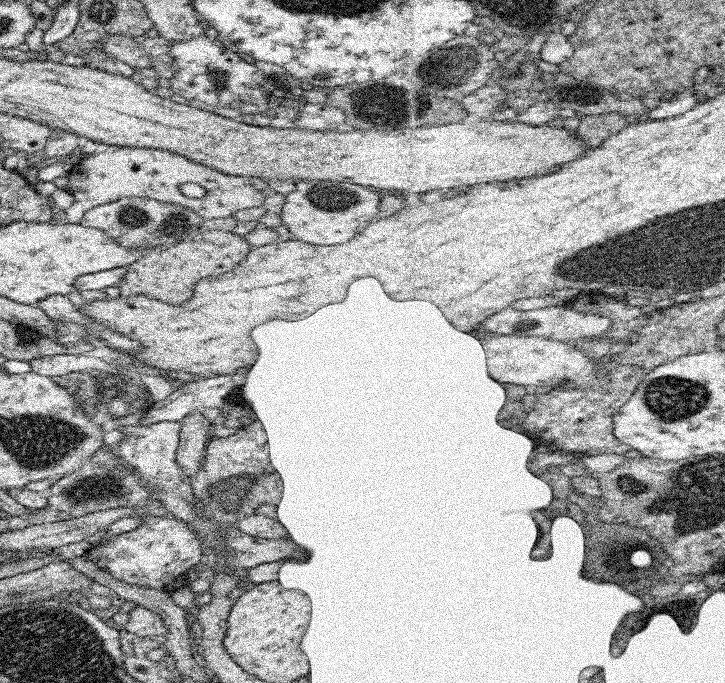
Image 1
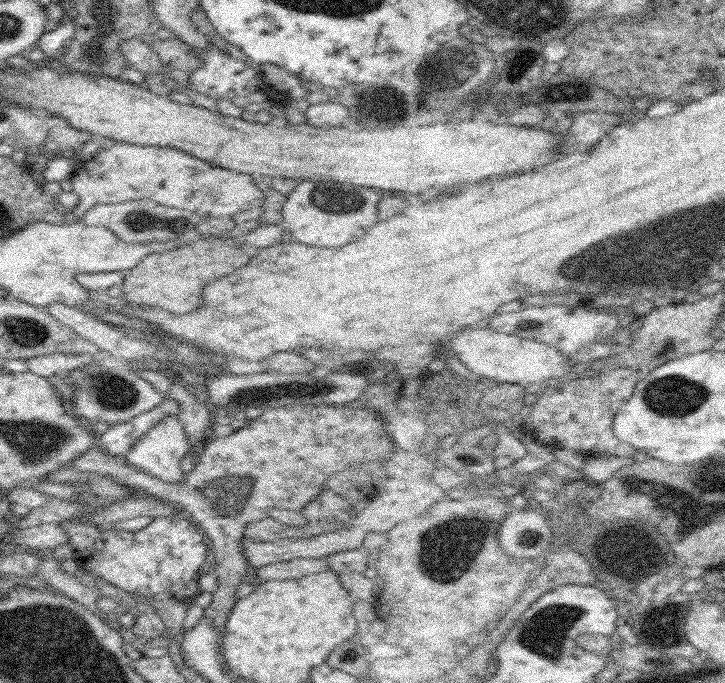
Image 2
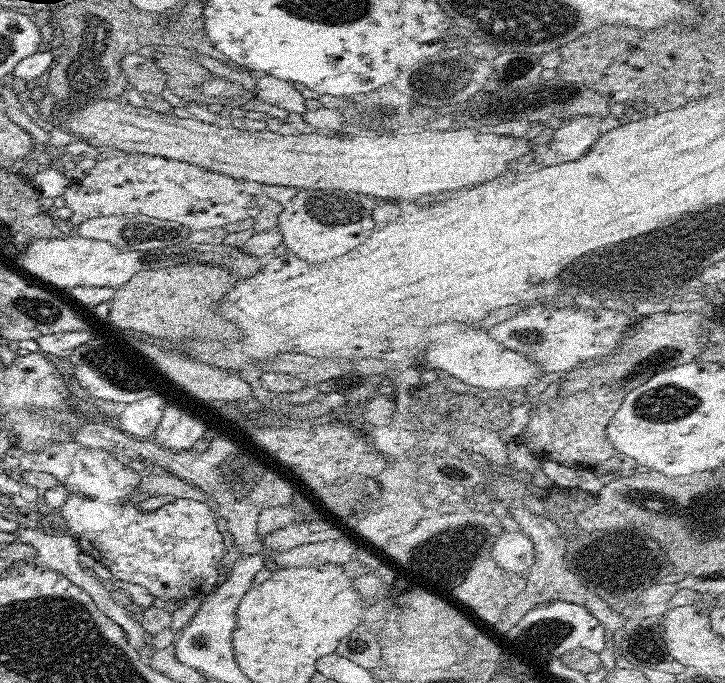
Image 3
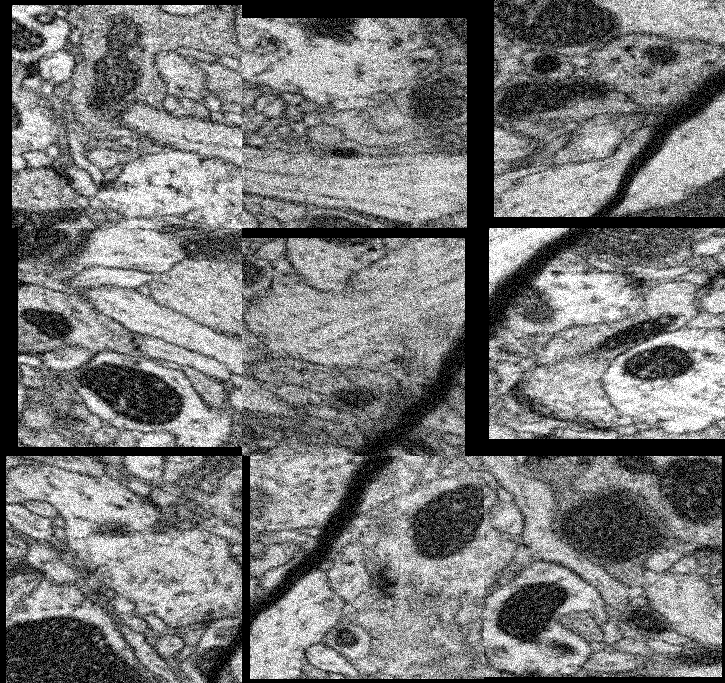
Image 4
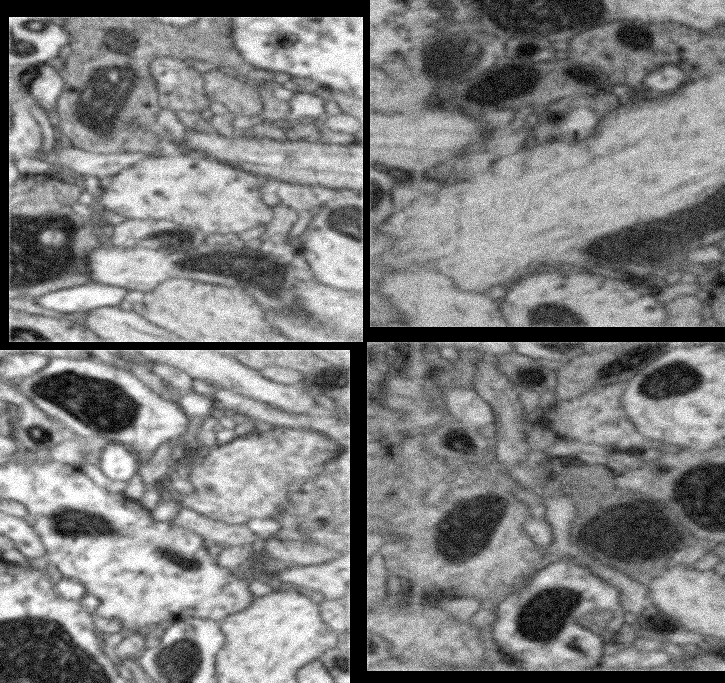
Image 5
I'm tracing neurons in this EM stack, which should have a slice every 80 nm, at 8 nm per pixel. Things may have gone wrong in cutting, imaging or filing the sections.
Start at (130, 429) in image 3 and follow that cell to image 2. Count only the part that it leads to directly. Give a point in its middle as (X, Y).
(116, 441)

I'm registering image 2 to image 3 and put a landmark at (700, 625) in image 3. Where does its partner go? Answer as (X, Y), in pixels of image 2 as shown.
(711, 610)

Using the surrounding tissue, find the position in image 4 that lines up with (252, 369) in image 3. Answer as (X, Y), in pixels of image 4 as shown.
(266, 378)

